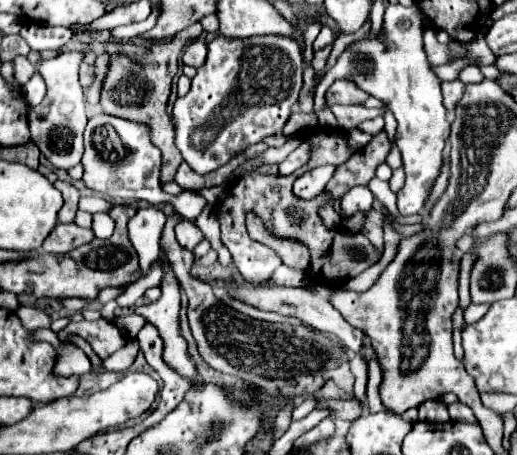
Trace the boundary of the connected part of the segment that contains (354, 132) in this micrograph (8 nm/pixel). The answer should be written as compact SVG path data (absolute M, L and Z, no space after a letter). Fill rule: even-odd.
M355 128L349 130L347 138L350 148L356 151L359 150L361 147L366 146L372 139L372 136Z

